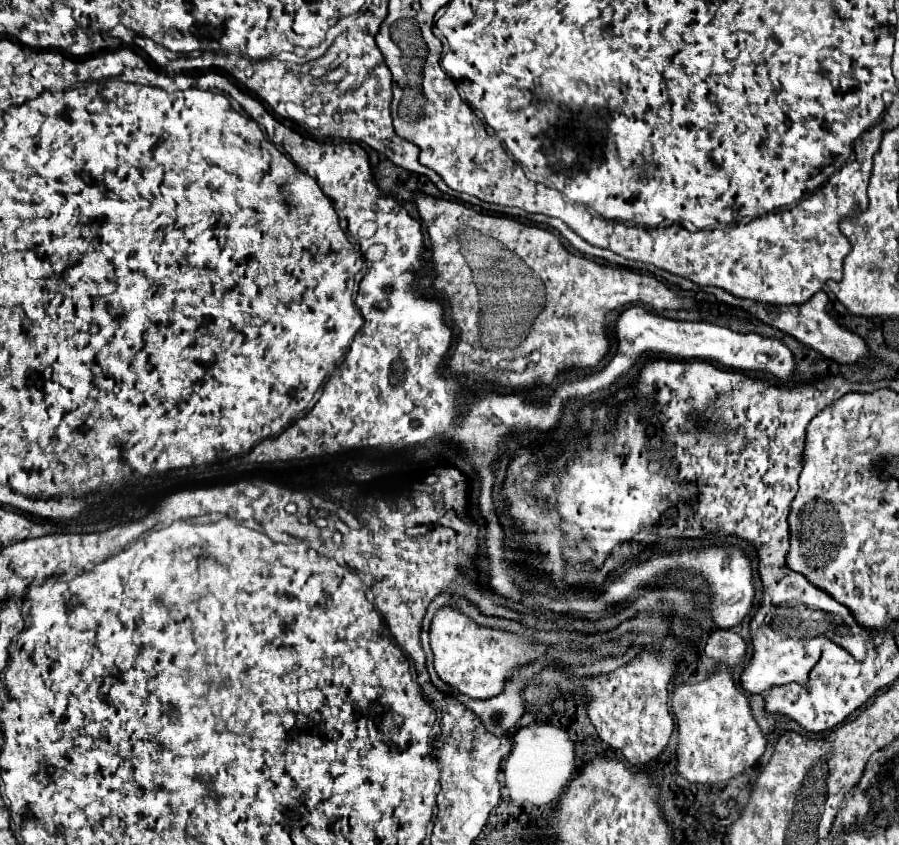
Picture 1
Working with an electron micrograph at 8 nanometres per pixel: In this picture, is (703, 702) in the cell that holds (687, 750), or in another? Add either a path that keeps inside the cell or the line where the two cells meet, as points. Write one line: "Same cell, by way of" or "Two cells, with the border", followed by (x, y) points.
Same cell, by way of (694, 723)

